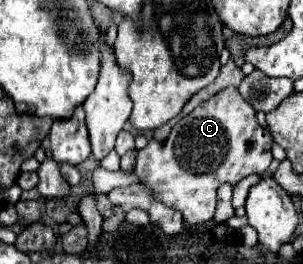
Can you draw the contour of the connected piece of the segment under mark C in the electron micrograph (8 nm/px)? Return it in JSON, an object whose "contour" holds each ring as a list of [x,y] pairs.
{"contour":[[[227,87],[227,89],[219,91],[217,95],[213,95],[211,99],[207,99],[197,109],[193,109],[187,117],[183,117],[171,129],[167,141],[159,143],[153,139],[147,143],[147,147],[139,149],[133,173],[139,177],[141,185],[151,189],[155,199],[163,201],[163,205],[167,205],[167,207],[181,211],[189,225],[199,225],[199,223],[207,223],[209,219],[213,219],[217,189],[221,183],[235,185],[241,179],[245,179],[247,175],[253,175],[253,173],[261,175],[267,171],[267,167],[273,161],[271,145],[273,145],[271,133],[267,129],[259,127],[253,107],[239,95],[237,87]]]}

